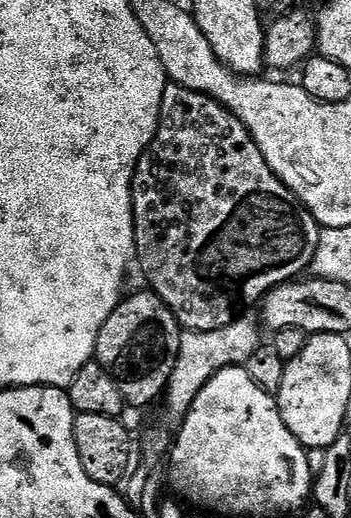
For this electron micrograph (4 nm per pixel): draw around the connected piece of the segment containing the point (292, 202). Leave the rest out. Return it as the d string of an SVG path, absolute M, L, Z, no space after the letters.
M169 83L162 95L160 122L156 134L148 144L147 150L141 155L140 162L136 165L136 173L132 177L132 218L136 228L134 257L135 260L140 260L141 271L144 272L145 279L152 284L149 285L151 292L159 295L166 303L166 307L170 307L179 325L185 330L198 333L226 327L231 321L237 320L236 309L250 304L251 301L259 302L269 289L275 289L285 281L299 278L303 274L300 272L303 269L305 272L311 266L312 257L316 253L318 226L315 219L308 214L301 201L274 175L262 151L248 134L246 126L229 109L219 105L214 98L175 83Z

